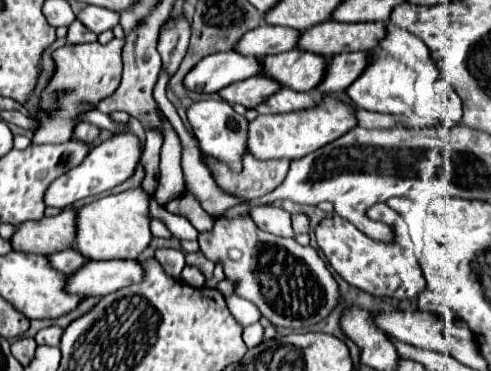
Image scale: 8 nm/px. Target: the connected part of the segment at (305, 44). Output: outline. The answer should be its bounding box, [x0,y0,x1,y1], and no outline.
[299,21,385,57]

